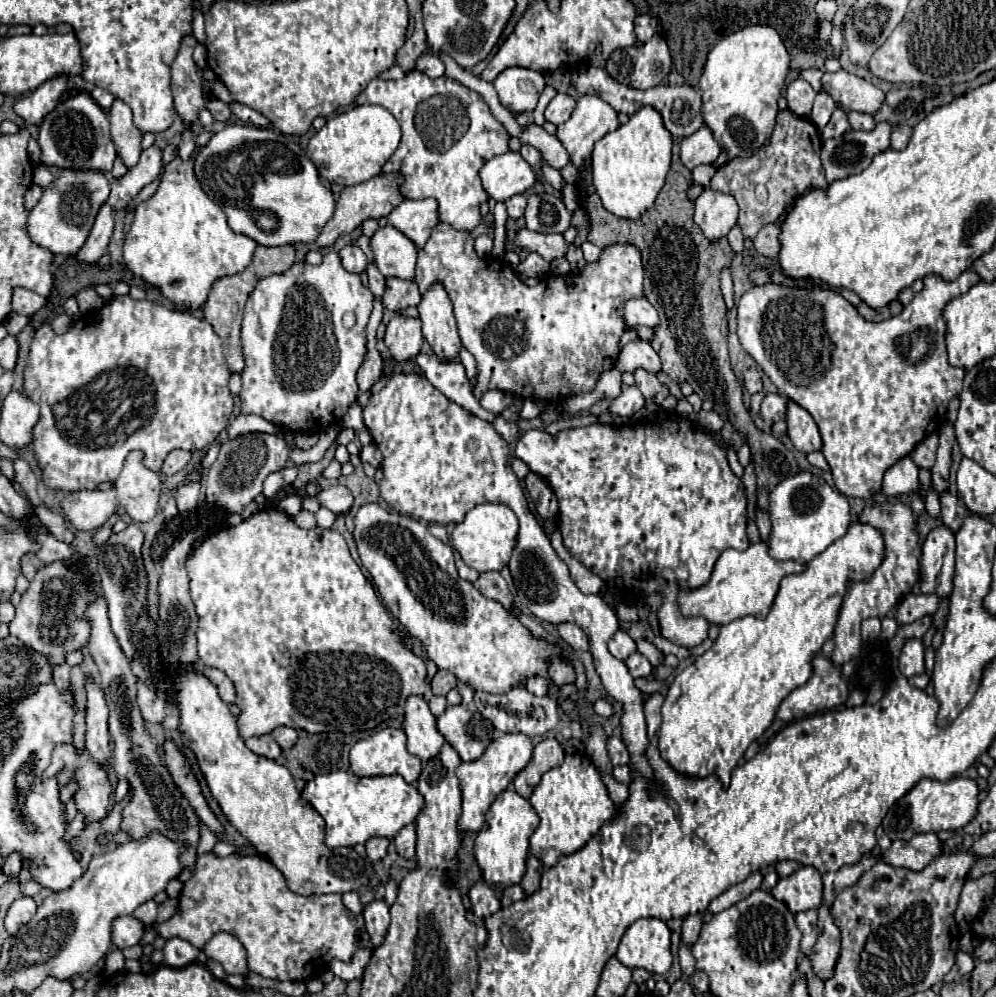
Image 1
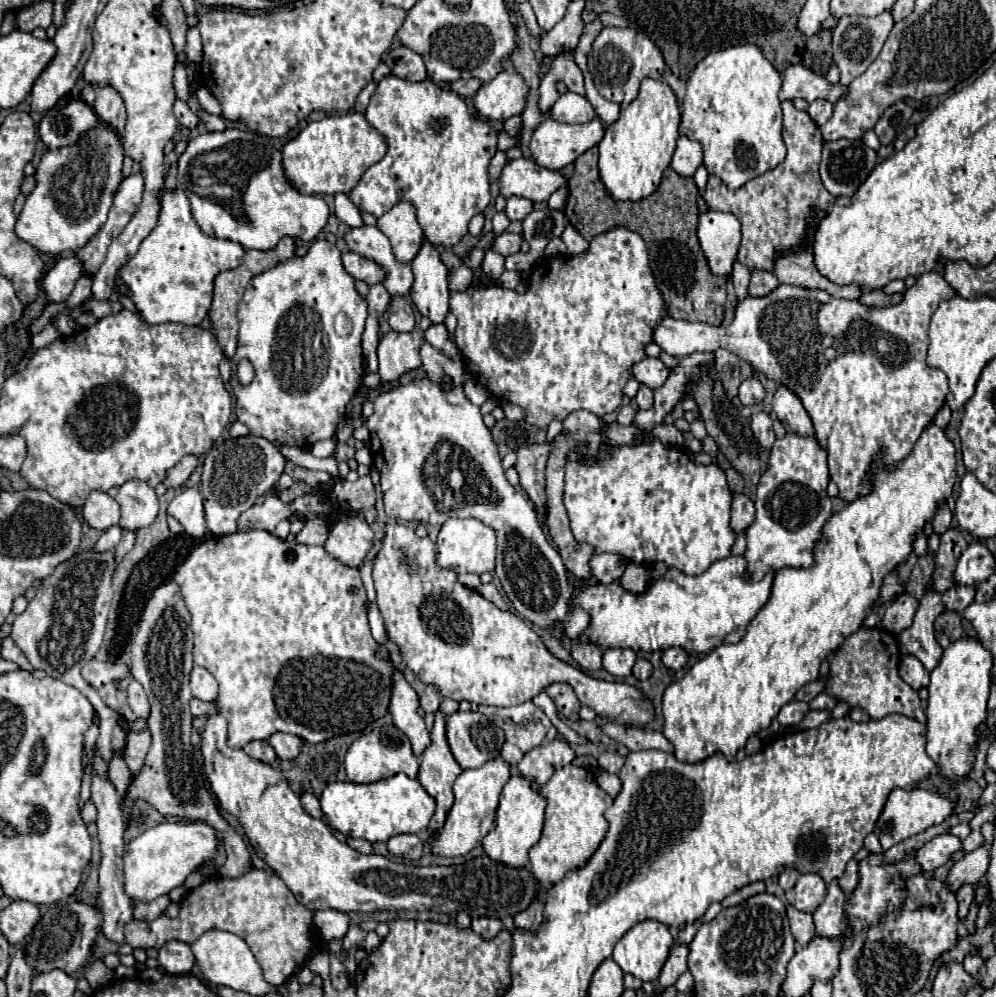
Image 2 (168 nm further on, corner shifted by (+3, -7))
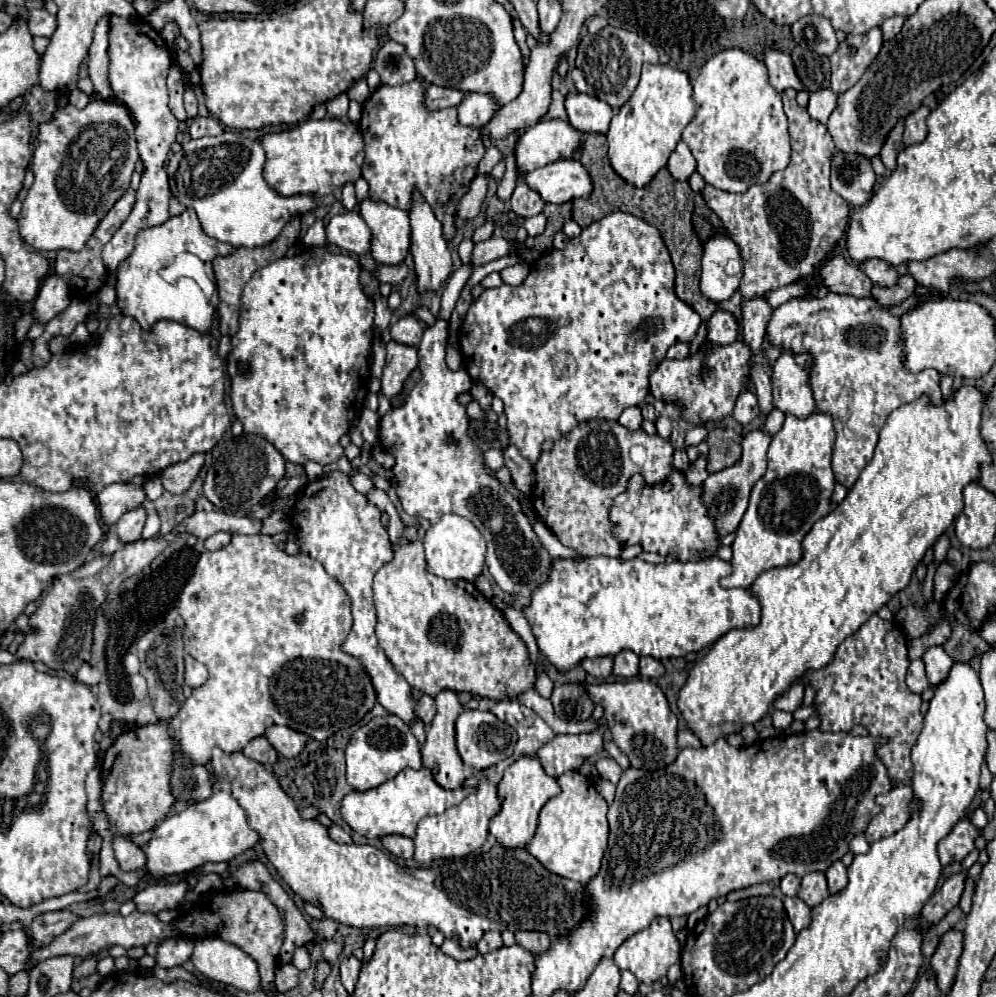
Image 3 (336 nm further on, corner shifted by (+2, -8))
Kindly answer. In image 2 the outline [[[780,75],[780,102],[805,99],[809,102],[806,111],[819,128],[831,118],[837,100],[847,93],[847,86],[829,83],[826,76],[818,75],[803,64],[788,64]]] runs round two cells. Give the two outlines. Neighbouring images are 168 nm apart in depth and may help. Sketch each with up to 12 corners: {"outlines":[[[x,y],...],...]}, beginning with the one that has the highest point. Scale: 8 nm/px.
{"outlines":[[[803,64],[780,75],[780,102],[837,100],[847,86],[829,83]],[[815,99],[806,111],[821,128],[831,118],[834,104]]]}

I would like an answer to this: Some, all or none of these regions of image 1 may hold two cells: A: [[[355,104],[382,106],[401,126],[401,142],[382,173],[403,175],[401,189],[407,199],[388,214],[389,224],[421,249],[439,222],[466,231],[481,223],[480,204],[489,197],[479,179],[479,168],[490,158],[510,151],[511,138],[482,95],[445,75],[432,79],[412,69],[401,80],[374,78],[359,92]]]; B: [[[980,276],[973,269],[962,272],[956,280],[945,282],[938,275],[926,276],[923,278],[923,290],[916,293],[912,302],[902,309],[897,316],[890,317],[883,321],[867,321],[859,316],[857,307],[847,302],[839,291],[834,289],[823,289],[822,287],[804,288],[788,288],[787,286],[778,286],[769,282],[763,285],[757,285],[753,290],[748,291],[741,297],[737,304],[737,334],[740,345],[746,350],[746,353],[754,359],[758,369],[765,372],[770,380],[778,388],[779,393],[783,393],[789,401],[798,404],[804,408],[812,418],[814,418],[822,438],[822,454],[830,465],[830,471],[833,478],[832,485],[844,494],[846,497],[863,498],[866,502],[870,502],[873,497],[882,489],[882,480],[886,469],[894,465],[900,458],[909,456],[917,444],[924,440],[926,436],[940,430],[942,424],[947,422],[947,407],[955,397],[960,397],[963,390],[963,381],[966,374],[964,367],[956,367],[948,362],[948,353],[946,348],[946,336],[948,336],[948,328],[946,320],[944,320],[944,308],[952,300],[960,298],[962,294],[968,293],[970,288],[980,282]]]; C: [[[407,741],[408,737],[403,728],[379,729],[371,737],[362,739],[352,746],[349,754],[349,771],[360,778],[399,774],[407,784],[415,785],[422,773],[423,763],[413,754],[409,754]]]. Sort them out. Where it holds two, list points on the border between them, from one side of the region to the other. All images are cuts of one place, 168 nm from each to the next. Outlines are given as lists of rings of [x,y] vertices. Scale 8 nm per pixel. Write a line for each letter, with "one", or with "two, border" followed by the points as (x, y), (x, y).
A: two, border (407, 199), (433, 197), (437, 202), (439, 221)
B: one
C: one

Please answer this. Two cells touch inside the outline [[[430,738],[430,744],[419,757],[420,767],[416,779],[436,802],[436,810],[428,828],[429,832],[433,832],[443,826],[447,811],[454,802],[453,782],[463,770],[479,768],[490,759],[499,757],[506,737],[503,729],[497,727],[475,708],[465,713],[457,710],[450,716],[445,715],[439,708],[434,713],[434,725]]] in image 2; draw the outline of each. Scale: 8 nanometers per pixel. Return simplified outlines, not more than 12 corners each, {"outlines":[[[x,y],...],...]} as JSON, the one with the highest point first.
{"outlines":[[[434,713],[430,744],[416,777],[436,802],[428,831],[443,826],[464,769],[446,735],[448,716]],[[475,708],[448,716],[464,770],[499,757],[503,729]]]}

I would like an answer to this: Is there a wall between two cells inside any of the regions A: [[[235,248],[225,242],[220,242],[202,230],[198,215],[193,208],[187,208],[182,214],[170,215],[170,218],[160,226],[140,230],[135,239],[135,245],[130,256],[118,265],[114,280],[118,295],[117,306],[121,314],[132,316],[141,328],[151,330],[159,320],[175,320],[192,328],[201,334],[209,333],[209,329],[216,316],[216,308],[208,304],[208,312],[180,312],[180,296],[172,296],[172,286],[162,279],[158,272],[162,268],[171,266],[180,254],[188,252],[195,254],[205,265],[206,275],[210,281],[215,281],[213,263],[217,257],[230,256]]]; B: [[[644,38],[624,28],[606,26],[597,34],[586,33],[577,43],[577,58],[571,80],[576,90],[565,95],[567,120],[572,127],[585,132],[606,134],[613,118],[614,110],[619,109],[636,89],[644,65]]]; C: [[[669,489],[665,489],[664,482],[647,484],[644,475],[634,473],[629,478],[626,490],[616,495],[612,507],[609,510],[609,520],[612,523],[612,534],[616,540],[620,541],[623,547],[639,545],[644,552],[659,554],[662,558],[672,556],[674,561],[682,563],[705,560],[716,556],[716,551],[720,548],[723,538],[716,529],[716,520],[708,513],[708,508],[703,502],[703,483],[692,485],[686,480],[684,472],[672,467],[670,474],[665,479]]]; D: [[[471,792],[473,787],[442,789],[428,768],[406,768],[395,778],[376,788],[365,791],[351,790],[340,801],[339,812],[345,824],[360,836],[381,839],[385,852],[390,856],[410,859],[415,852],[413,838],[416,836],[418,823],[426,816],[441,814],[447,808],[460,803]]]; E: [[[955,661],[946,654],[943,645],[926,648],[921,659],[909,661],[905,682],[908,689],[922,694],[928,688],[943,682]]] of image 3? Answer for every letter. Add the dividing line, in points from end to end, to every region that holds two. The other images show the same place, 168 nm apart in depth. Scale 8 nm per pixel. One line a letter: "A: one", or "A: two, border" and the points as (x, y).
A: one
B: two, border (575, 90), (594, 95), (614, 109)
C: one
D: two, border (381, 839), (384, 835), (389, 834), (406, 835), (412, 839)
E: two, border (921, 658), (925, 675), (931, 687)

